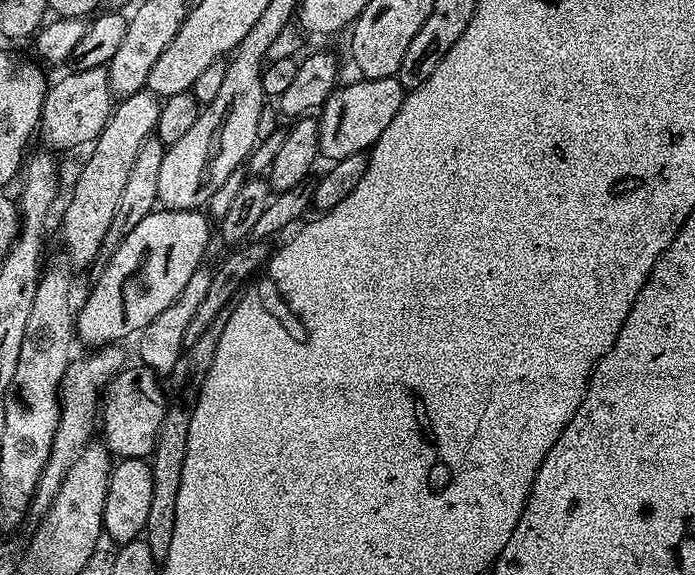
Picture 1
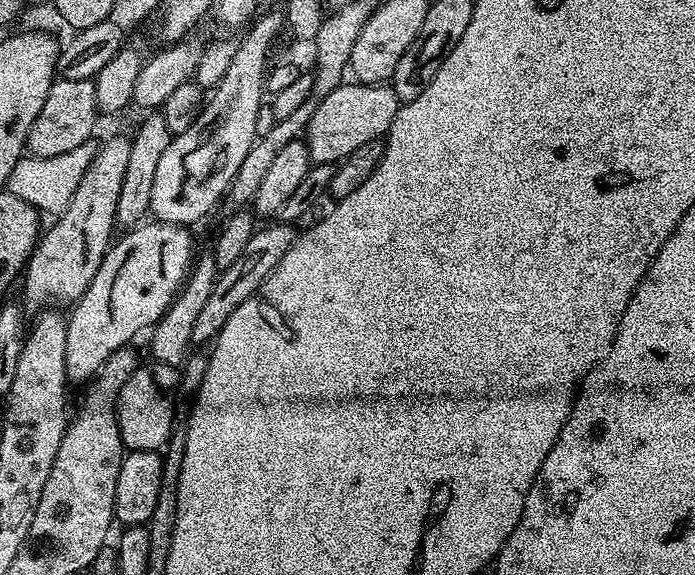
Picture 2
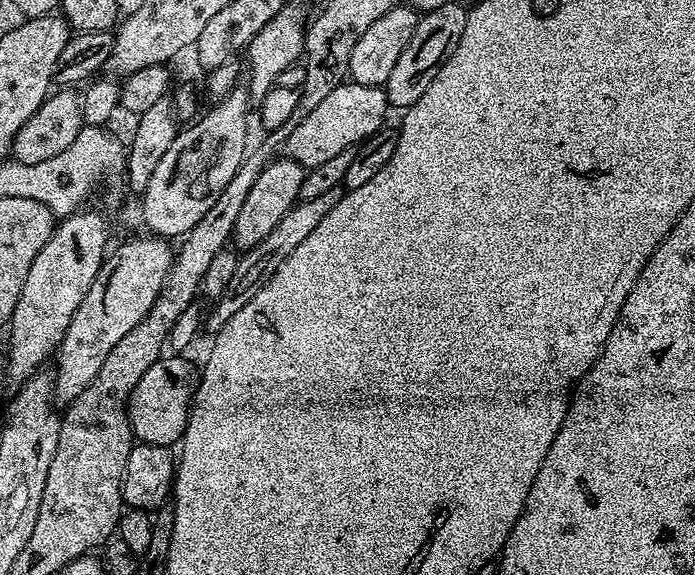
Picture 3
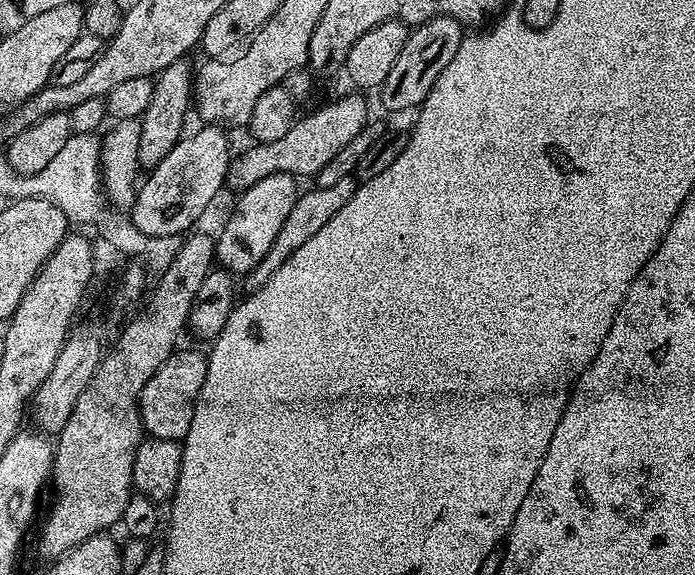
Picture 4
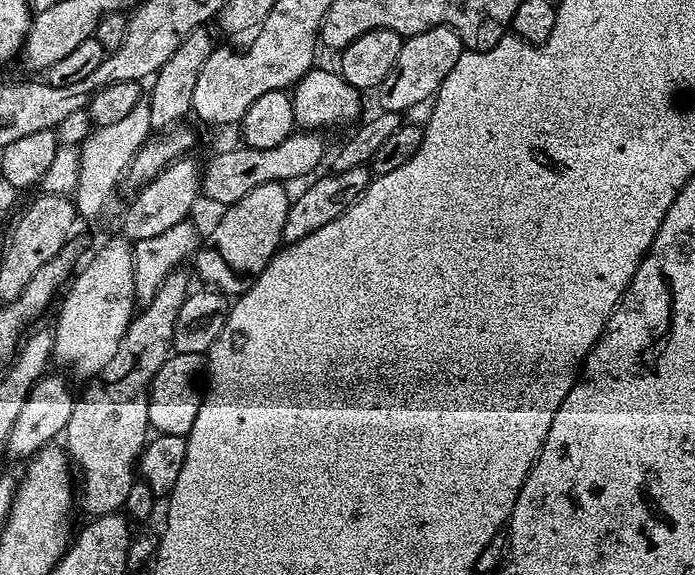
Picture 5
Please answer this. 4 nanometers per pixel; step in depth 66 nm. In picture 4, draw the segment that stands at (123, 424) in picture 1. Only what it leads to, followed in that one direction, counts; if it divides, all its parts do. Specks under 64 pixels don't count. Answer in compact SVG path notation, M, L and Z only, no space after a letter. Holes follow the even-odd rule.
M181 347L172 353L158 370L146 382L140 395L140 421L144 423L144 431L154 438L183 441L190 430L192 415L196 409L196 399L200 396L202 382L206 378L208 357L202 351Z

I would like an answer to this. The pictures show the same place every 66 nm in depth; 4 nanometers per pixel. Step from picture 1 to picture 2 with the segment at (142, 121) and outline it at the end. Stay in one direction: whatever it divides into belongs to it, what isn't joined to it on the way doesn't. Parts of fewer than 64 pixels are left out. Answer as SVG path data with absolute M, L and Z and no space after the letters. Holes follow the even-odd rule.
M127 135L112 136L104 145L101 143L86 174L82 174L82 182L78 182L78 190L74 190L74 198L70 198L70 206L53 219L56 221L49 228L47 225L43 229L22 273L22 304L29 313L60 306L56 304L71 306L80 299L86 286L94 282L94 274L98 274L98 266L102 266L102 258L114 240L112 228L117 227L118 194L122 194L122 177L126 174L131 146Z

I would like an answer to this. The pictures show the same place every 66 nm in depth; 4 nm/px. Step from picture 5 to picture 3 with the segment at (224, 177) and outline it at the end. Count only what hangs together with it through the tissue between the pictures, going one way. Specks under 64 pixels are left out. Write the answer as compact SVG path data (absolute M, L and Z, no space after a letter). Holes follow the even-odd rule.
M351 82L339 84L304 119L302 126L294 126L294 130L290 130L290 138L286 138L282 149L283 155L298 162L306 170L322 166L322 162L342 154L342 150L356 148L369 140L374 133L381 131L385 127L384 119L388 112L390 113L390 105L383 87L362 86Z

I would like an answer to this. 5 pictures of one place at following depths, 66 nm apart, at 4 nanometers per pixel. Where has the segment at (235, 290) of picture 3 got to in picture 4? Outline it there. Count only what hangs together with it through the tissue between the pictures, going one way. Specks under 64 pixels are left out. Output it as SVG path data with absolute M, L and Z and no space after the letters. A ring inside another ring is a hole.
M352 176L341 178L334 186L309 188L309 192L301 191L297 195L294 210L290 210L286 222L282 225L282 230L278 230L278 238L274 238L274 246L266 250L266 258L262 258L262 262L258 262L256 269L243 277L244 288L248 291L245 293L255 294L261 291L264 285L271 281L274 270L280 269L282 262L293 259L298 246L309 243L315 236L319 236L321 230L328 227L329 222L334 220L339 212L344 211L344 207L352 202L353 196L358 192L357 181Z

